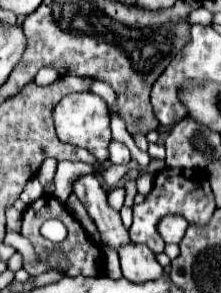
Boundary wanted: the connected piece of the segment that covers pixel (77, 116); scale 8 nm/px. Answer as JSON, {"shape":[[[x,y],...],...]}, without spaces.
{"shape":[[[79,92],[79,94],[67,94],[53,110],[53,122],[55,130],[61,142],[69,142],[75,146],[87,148],[97,162],[107,160],[107,146],[111,142],[111,128],[109,128],[109,114],[107,104],[103,98],[91,94],[91,92]]]}

